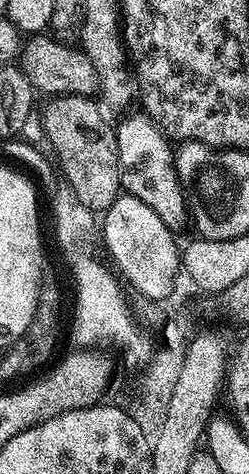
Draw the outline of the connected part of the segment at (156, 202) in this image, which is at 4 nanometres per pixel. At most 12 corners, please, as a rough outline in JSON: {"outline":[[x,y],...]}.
{"outline":[[144,113],[115,130],[124,194],[180,232],[191,216],[170,140]]}

